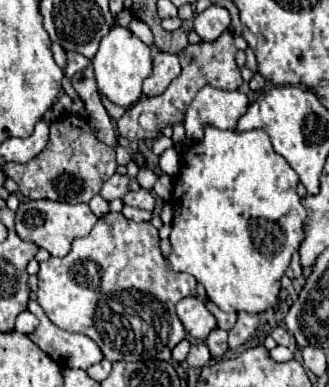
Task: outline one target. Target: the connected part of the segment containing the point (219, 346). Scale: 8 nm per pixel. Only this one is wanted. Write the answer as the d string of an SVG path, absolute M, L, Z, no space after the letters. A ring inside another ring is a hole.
M214 328L212 332L210 332L210 336L206 338L206 346L210 348L210 354L214 356L214 358L218 358L218 356L222 356L226 350L228 350L228 332L226 330L220 330L220 328Z

